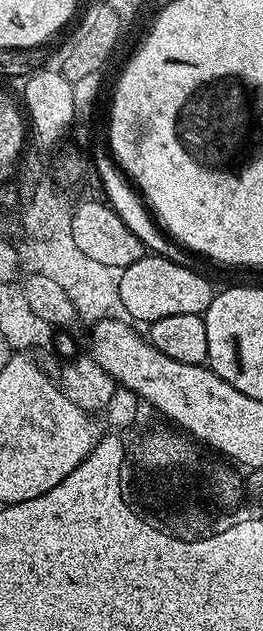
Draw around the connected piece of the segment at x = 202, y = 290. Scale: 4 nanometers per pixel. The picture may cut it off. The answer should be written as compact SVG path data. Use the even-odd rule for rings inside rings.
M144 255L132 263L132 267L121 270L116 277L116 288L120 302L126 308L127 318L143 323L164 319L168 315L205 314L216 292L215 286L210 286L209 279L201 277L194 267L153 255Z

